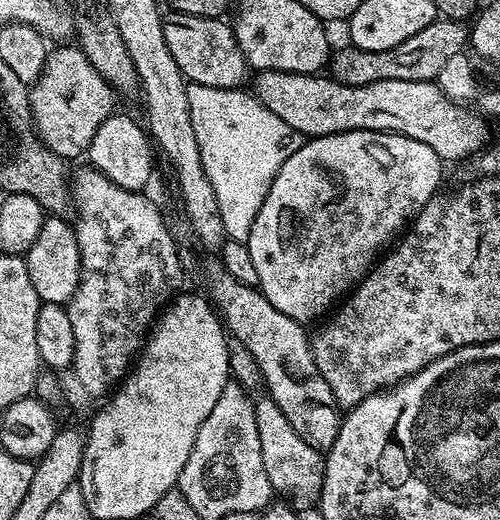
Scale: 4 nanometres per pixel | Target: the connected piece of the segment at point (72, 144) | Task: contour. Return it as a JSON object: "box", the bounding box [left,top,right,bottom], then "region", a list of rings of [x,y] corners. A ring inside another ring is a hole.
{"box":[29,45,117,161],"region":[[[78,45],[59,47],[56,51],[54,48],[48,54],[43,72],[35,80],[29,94],[31,96],[31,116],[35,122],[36,133],[45,146],[61,156],[64,161],[72,161],[71,159],[77,158],[78,155],[86,156],[94,134],[97,133],[97,129],[101,129],[101,121],[108,119],[116,110],[117,92],[108,85],[105,77],[101,77],[101,73],[97,73],[97,69],[93,69],[89,57],[85,57],[85,53]]]}

